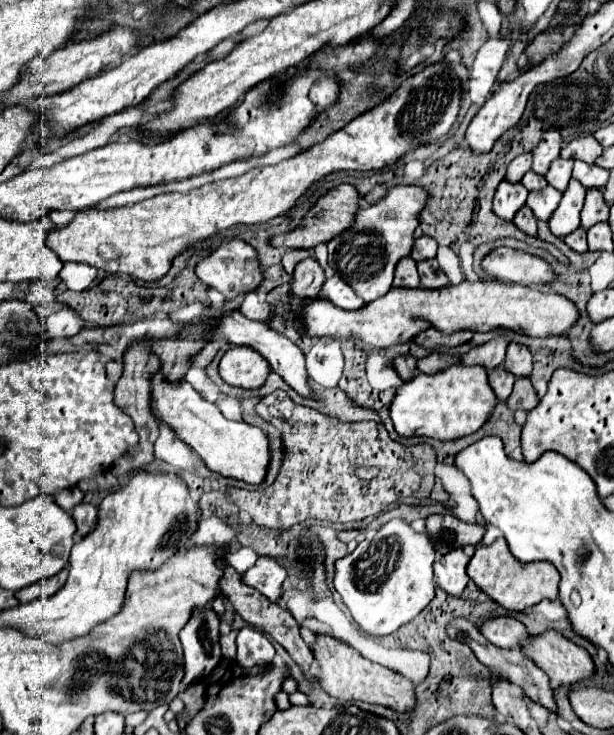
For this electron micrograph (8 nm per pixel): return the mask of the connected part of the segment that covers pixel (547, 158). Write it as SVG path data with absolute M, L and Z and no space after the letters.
M550 129L544 133L540 145L532 151L534 153L534 165L532 171L546 175L548 173L548 165L560 157L560 149L562 149L562 135L556 129Z

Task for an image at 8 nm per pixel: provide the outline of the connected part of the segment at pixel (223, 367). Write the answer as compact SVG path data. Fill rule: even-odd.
M244 345L228 349L222 355L218 369L226 383L244 389L258 389L270 373L264 357L260 357L254 349L248 349Z

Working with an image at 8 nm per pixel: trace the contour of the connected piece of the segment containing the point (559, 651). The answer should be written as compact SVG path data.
M546 631L540 635L534 635L528 643L524 643L524 655L530 657L540 669L546 671L546 675L550 677L550 685L552 687L564 687L564 685L576 685L576 683L584 683L588 679L594 677L594 659L592 655L578 643L570 641L568 637L564 637L558 631Z

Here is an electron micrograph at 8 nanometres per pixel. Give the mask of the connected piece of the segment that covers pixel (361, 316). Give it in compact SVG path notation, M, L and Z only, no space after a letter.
M462 281L460 285L446 285L444 289L390 289L384 297L366 303L356 311L346 311L332 305L326 299L304 299L300 303L300 313L294 315L290 301L274 303L274 315L268 319L268 325L278 333L286 333L288 323L296 329L298 335L306 337L332 337L340 341L362 341L366 345L384 349L400 345L416 337L428 325L440 333L458 333L458 331L490 331L492 327L514 329L530 337L556 337L568 333L580 319L576 303L558 295L544 293L534 287L524 287L518 283L504 281Z

